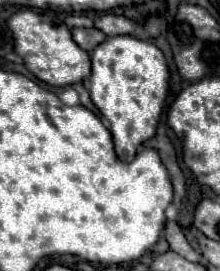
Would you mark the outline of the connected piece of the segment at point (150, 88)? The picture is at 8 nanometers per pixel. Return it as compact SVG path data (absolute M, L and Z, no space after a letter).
M112 36L100 44L90 58L90 98L110 124L116 156L122 162L130 162L134 160L138 146L154 138L166 104L168 66L164 54L152 42L134 36Z

